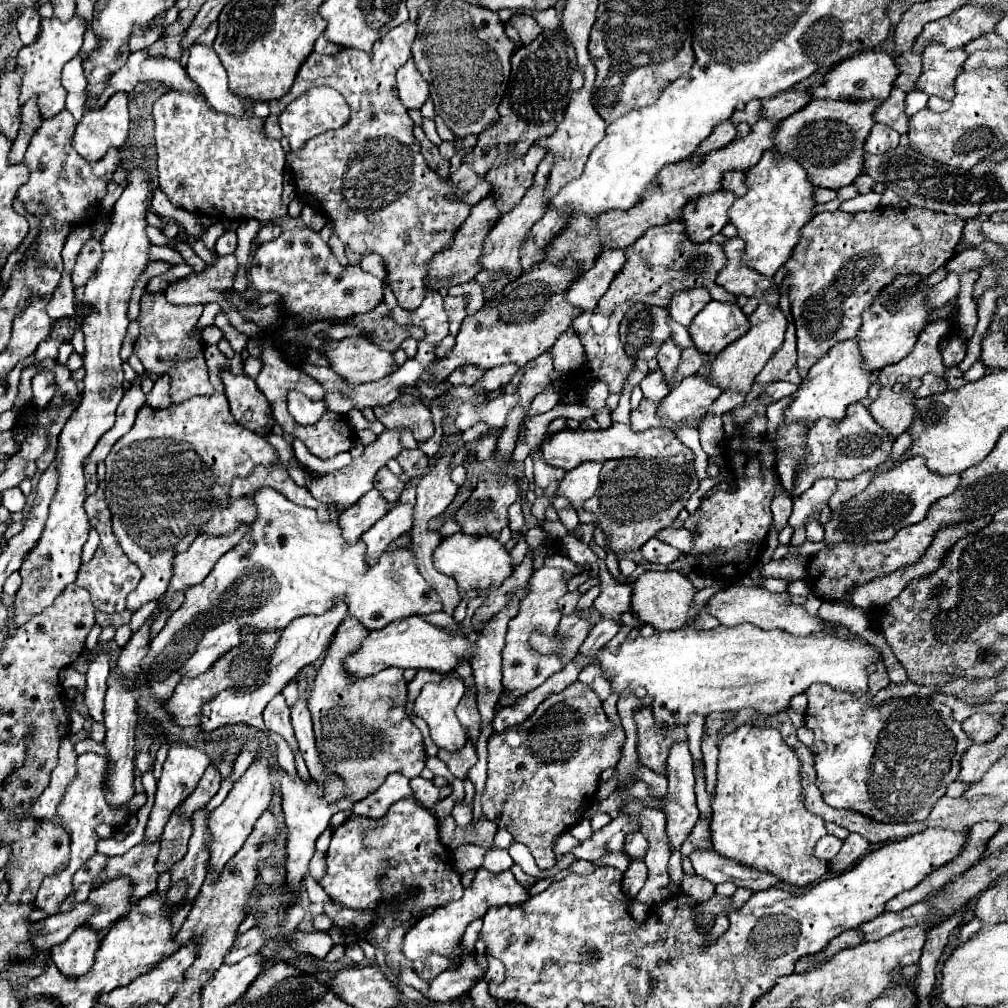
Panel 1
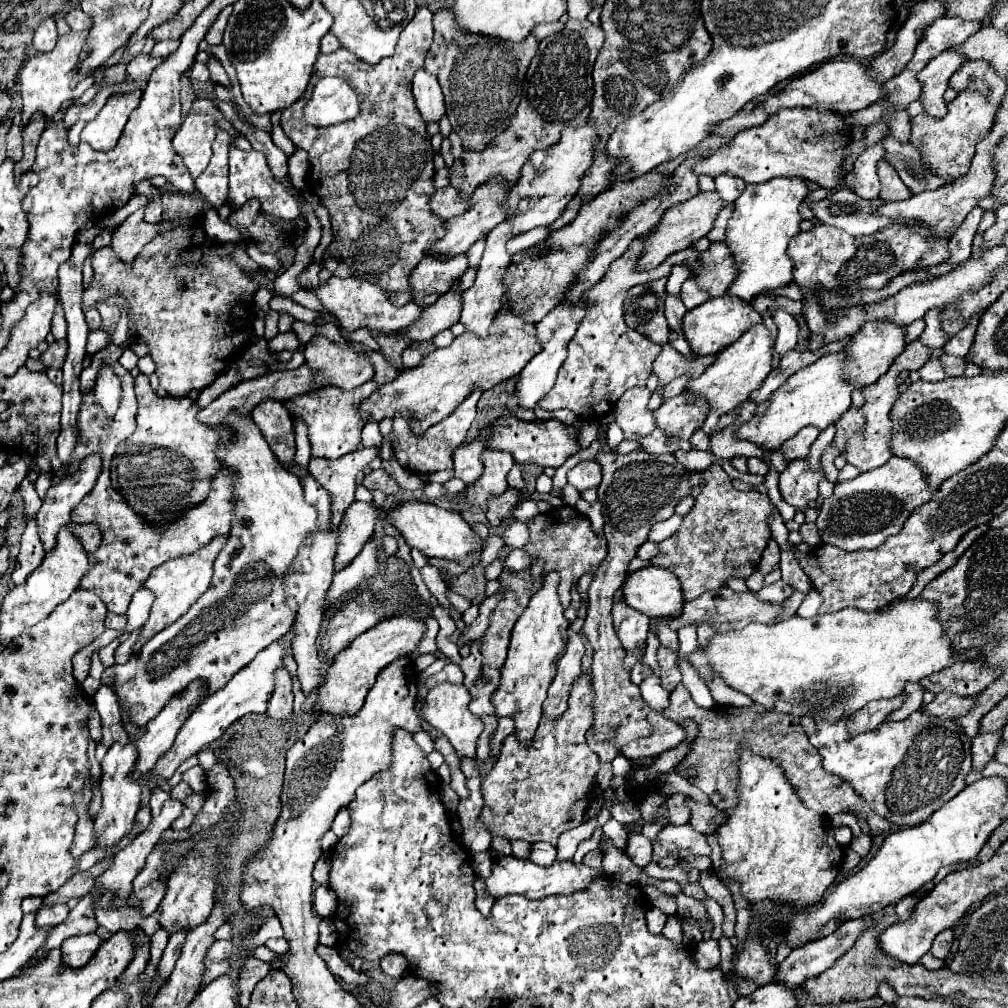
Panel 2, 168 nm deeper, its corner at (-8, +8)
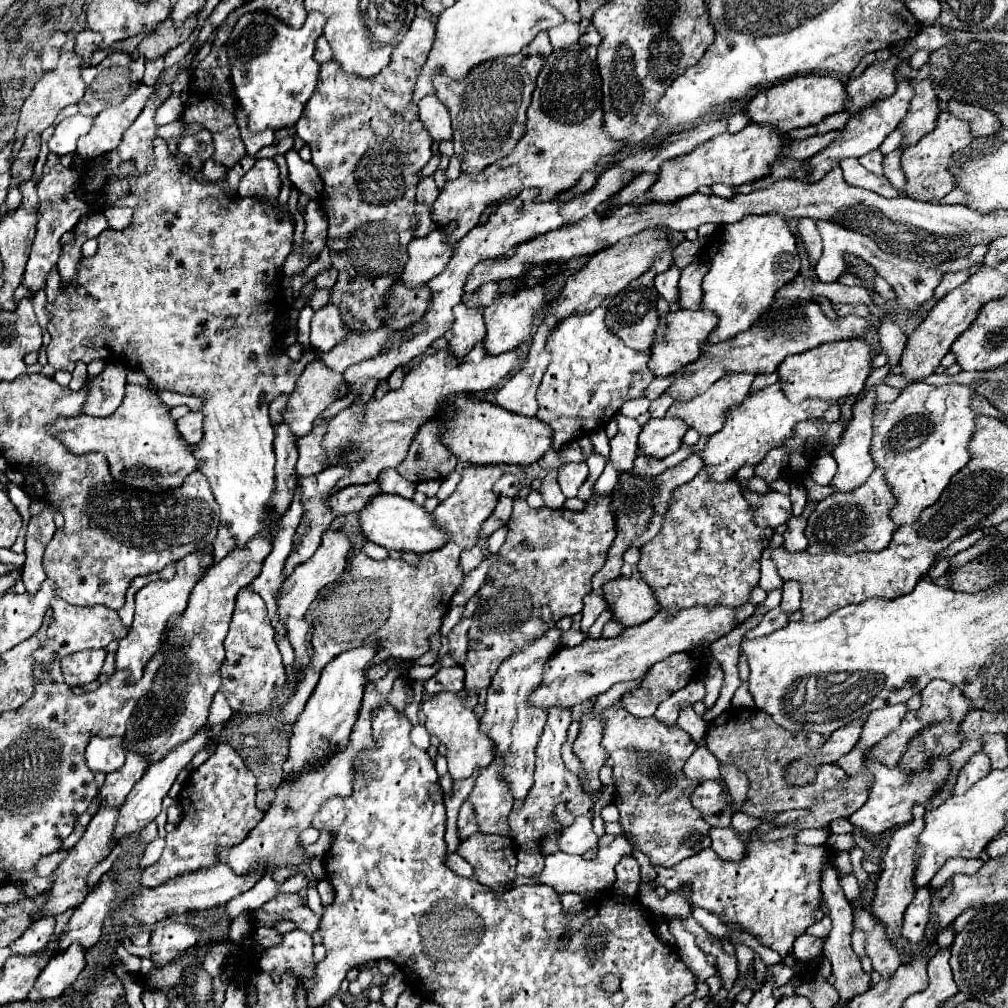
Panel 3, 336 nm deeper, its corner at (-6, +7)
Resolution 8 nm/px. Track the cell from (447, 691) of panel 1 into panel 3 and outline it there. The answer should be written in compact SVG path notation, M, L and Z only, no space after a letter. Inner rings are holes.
M436 693L434 697L428 697L422 703L422 711L426 715L424 727L428 733L436 735L446 747L446 759L448 759L448 771L452 779L466 779L472 775L476 767L488 767L494 759L494 743L486 733L480 729L480 721L474 715L472 709L464 707L464 697L458 693Z

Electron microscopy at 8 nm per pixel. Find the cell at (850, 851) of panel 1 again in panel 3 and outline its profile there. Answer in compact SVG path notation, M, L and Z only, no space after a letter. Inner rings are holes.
M844 873L844 875L840 875L840 885L842 885L848 901L854 901L854 899L858 897L860 887L858 887L858 881L856 881L856 875L854 875L854 873Z

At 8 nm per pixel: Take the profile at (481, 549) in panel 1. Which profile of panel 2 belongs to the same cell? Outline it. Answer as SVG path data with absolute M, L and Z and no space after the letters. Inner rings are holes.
M420 500L400 502L394 510L388 512L386 518L400 532L400 536L406 540L406 544L410 548L420 550L424 556L434 556L434 558L460 562L468 554L472 554L480 548L478 536L474 534L470 524L458 512L438 508L430 502L420 502Z

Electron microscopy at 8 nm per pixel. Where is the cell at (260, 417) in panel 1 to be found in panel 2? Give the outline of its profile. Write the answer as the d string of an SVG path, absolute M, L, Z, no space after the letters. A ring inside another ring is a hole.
M264 400L252 410L252 416L264 438L268 440L272 452L276 454L278 462L292 464L296 454L294 426L290 412L284 408L284 404L276 400Z

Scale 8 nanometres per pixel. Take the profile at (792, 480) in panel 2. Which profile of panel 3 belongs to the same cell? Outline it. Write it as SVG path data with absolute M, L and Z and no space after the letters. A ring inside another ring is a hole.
M743 490L743 496L750 501L750 505L756 511L756 521L760 525L770 525L774 529L786 523L792 517L792 505L788 495L777 493L766 493L756 495L756 492ZM774 497L777 497L774 503ZM777 505L777 508L776 508Z

